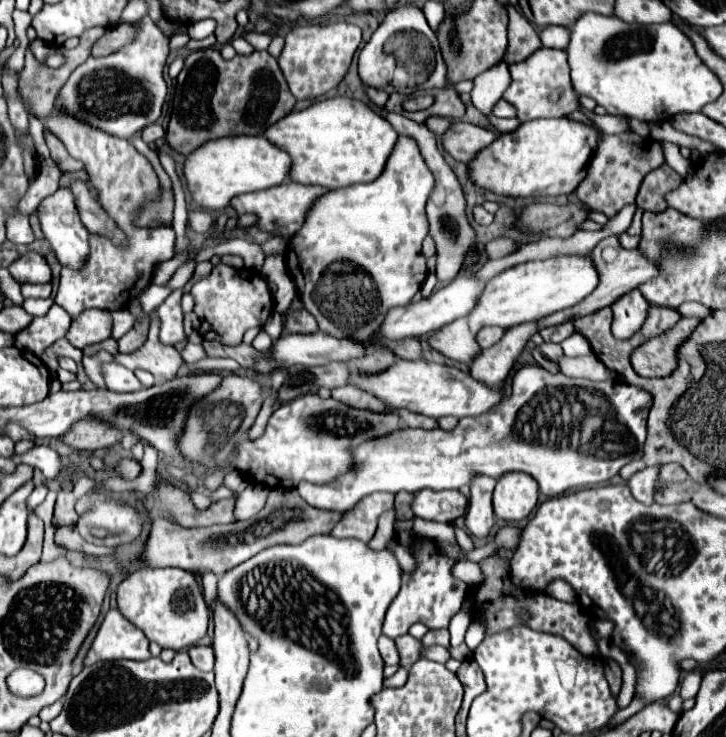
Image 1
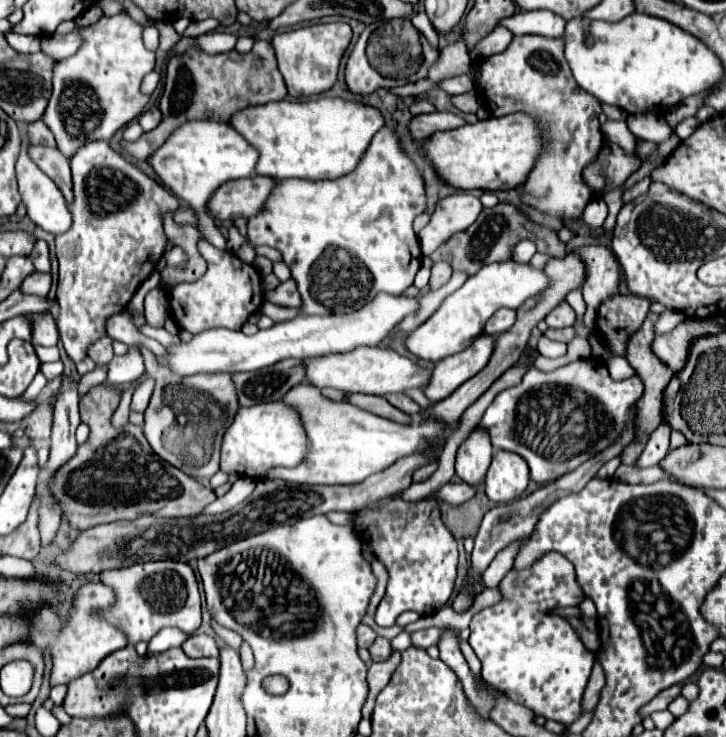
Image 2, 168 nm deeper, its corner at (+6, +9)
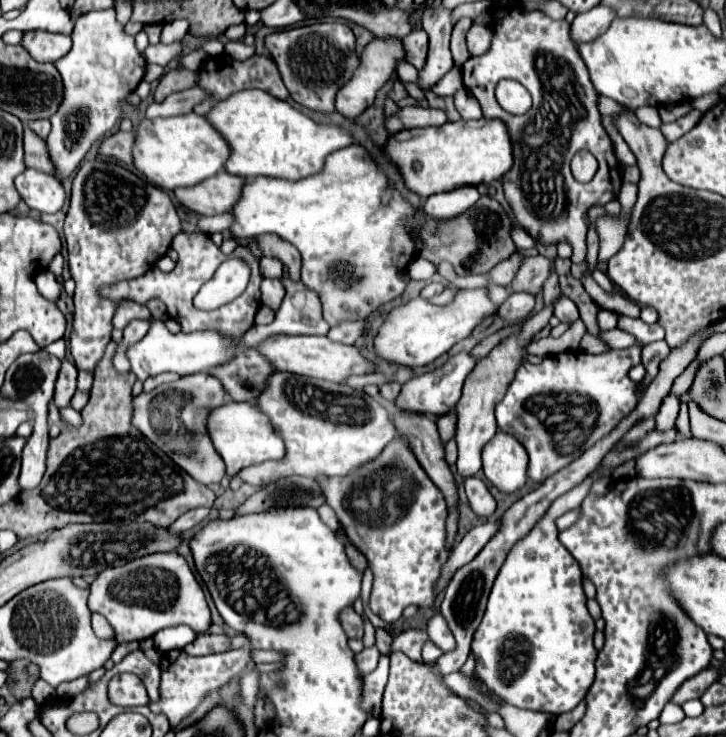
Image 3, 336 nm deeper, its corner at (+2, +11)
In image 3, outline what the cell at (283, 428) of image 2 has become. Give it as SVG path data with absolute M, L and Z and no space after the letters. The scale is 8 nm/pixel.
M227 401L225 405L213 409L213 413L209 415L211 417L207 419L207 433L213 439L213 447L223 457L229 477L239 473L243 467L257 465L269 459L281 459L285 455L285 445L281 437L275 435L269 419L253 403Z

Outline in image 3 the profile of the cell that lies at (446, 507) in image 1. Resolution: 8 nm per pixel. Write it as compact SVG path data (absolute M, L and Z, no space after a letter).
M467 477L463 485L465 485L465 493L469 497L469 505L475 511L475 515L491 517L497 509L497 503L493 495L489 493L489 489L485 487L485 483L479 477Z

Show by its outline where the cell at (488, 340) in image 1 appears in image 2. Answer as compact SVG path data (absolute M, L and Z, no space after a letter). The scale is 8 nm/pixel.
M499 309L487 323L485 323L485 333L487 335L499 335L507 331L515 323L515 311L513 309Z

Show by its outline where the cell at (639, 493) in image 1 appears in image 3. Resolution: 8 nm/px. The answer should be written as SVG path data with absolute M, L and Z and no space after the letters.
M667 395L661 403L661 409L659 409L659 415L655 417L657 421L657 429L671 429L675 425L675 419L677 419L677 413L679 413L679 397L675 395Z

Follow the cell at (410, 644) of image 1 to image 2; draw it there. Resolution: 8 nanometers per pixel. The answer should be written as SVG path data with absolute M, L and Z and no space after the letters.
M377 637L375 643L369 647L369 651L371 651L373 661L385 661L385 659L391 657L393 647L391 647L391 641L389 641L389 639L385 639L385 637Z

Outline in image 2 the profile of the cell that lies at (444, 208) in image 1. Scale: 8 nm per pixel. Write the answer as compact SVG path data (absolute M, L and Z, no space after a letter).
M437 261L437 263L433 265L433 269L431 269L431 281L429 281L431 289L443 287L443 285L449 281L451 271L453 271L453 269L451 269L449 261Z

